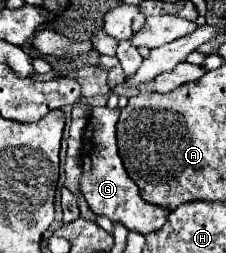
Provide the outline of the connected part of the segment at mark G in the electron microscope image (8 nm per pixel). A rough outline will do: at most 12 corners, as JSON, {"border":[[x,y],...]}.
{"border":[[93,108],[81,192],[145,236],[171,210],[145,202],[117,152],[119,108]]}

